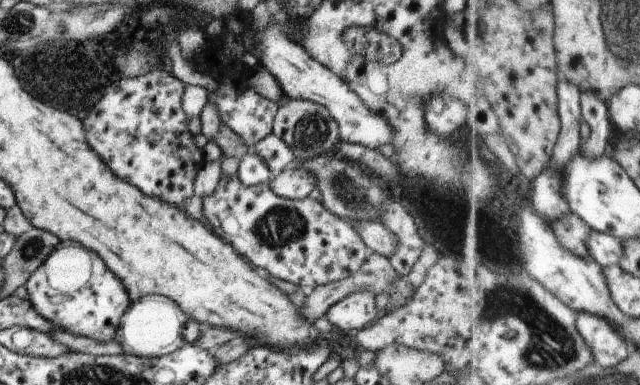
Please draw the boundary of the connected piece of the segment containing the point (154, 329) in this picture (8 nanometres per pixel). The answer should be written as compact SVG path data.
M147 296L130 303L125 313L120 317L114 340L120 343L124 354L135 357L161 357L178 350L186 343L192 344L199 337L201 324L196 324L188 316L180 312L180 308L162 296Z

